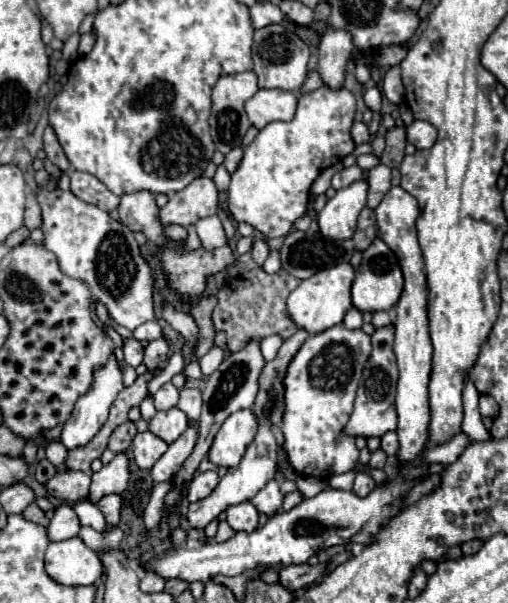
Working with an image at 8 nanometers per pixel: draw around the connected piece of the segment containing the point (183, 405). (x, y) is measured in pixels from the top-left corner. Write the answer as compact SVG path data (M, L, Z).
M181 389L177 407L193 421L199 421L201 415L201 391L199 389Z

